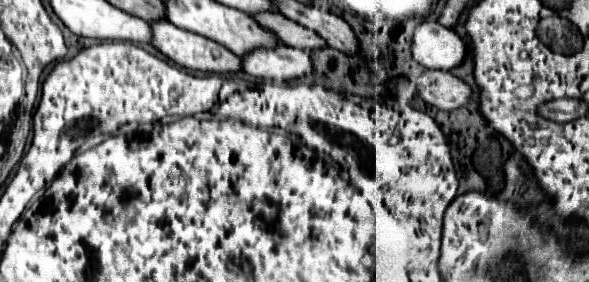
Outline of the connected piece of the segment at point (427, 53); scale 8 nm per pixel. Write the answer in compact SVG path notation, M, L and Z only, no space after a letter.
M420 22L414 28L410 52L424 68L450 70L462 62L464 42L454 30L444 28L438 22Z

